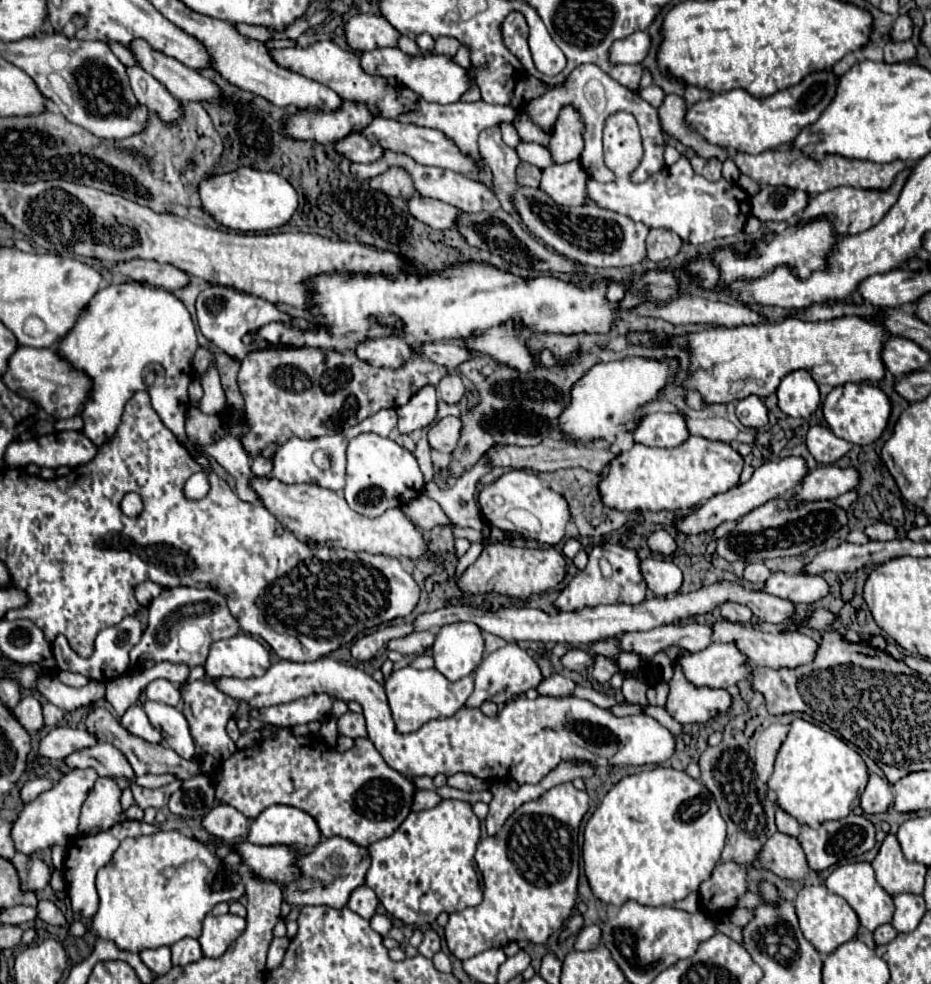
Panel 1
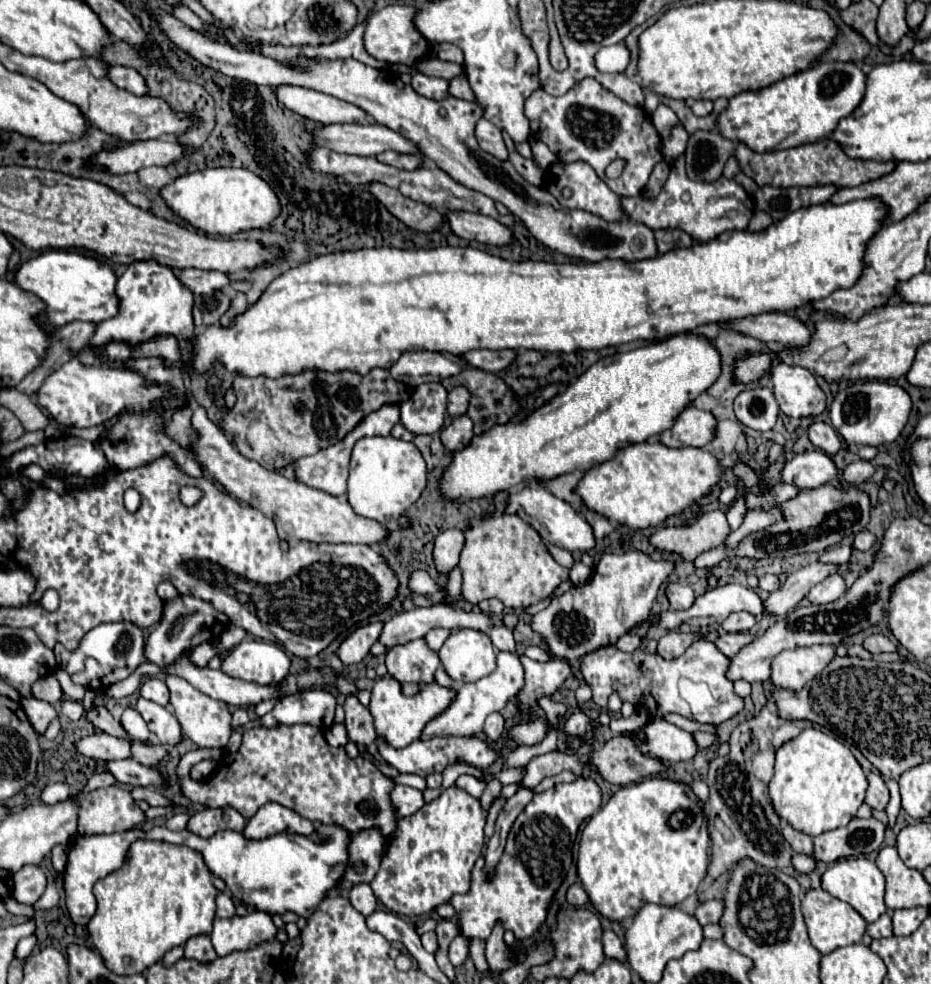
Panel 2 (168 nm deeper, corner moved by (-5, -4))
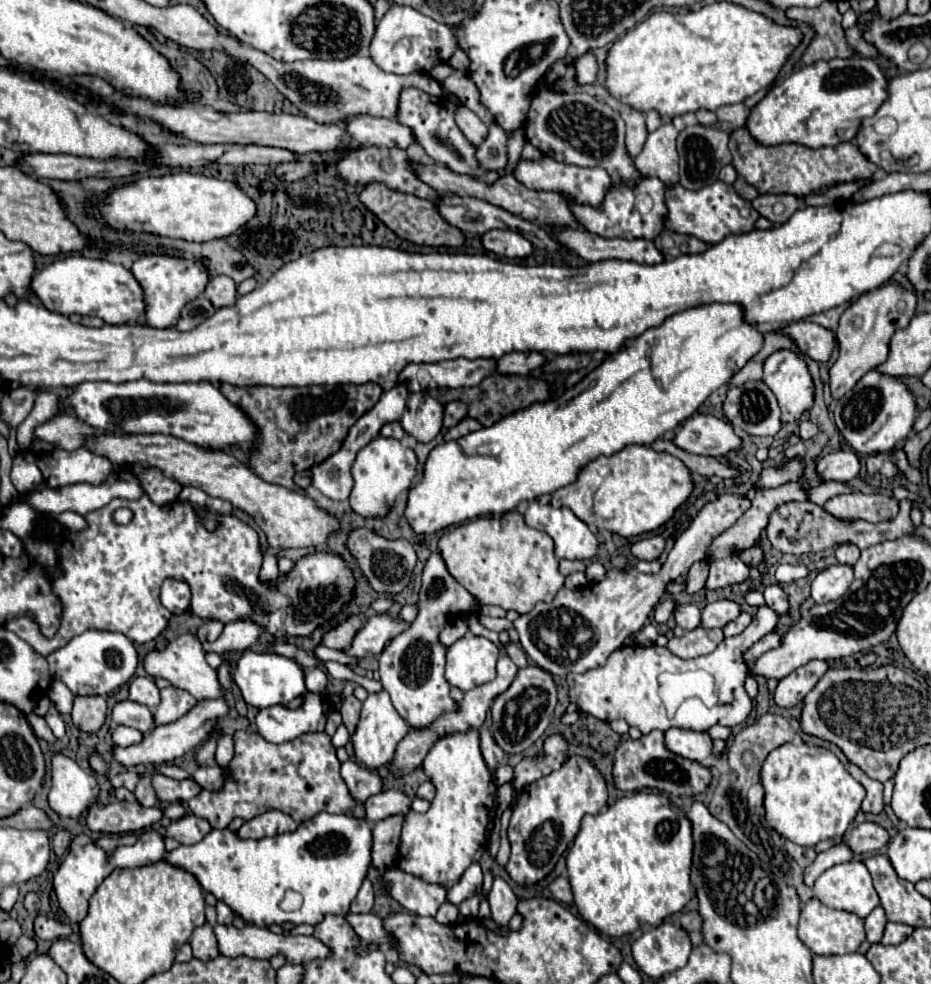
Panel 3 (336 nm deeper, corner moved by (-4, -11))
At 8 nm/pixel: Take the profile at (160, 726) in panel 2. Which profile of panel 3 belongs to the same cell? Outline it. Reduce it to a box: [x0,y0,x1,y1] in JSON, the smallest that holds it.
[112,700,154,732]

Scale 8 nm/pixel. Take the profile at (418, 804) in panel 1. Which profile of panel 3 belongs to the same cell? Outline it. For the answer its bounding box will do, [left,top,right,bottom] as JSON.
[364,790,410,822]

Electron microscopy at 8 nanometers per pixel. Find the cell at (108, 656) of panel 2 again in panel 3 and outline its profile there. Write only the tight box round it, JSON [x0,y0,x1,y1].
[46,630,138,694]

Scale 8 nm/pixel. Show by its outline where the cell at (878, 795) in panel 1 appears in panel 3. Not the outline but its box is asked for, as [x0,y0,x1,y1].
[848,764,884,814]

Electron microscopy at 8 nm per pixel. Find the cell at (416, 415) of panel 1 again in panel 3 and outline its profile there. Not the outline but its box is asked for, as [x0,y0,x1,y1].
[400,392,444,442]

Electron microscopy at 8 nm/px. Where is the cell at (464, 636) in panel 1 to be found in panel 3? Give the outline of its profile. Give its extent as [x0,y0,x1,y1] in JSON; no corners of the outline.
[446,634,498,692]

